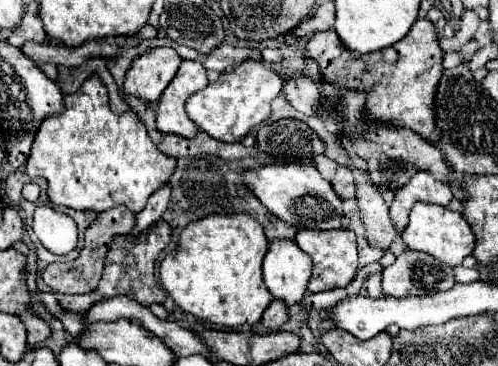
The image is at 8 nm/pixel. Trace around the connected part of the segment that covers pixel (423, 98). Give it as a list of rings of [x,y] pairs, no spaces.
[[[419,17],[411,27],[411,33],[407,33],[403,41],[391,45],[391,49],[381,49],[365,55],[347,49],[333,29],[317,31],[307,43],[307,57],[319,63],[325,81],[343,83],[343,87],[347,89],[371,91],[371,97],[367,97],[367,111],[371,119],[407,127],[423,139],[435,137],[431,101],[435,97],[435,83],[439,83],[439,77],[443,73],[443,51],[439,49],[437,31],[429,19]]]

